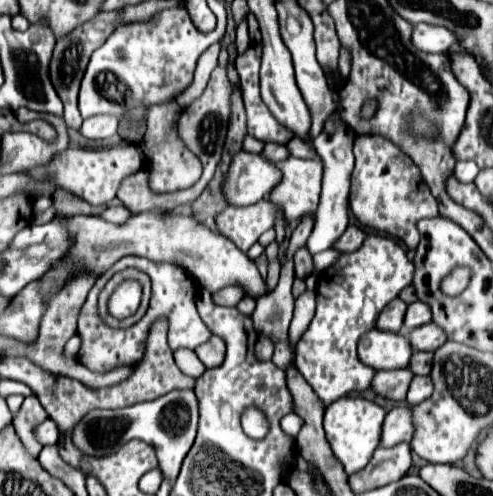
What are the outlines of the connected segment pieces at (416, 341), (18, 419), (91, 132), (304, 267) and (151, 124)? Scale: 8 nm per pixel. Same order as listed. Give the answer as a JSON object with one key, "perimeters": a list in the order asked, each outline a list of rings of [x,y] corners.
{"perimeters":[[[[434,322],[414,328],[412,332],[408,332],[408,336],[410,344],[414,344],[414,350],[438,350],[442,344],[448,342],[446,330]]],[[[29,396],[25,398],[25,404],[30,405],[30,410],[20,410],[16,417],[12,417],[13,424],[16,432],[20,434],[26,450],[36,458],[38,452],[42,450],[40,444],[34,444],[34,436],[32,436],[32,430],[34,426],[38,426],[48,418],[48,414],[42,410],[42,405],[36,396]]],[[[98,114],[98,116],[92,116],[92,118],[86,118],[82,128],[80,128],[80,134],[86,136],[86,138],[94,138],[94,140],[100,140],[100,138],[110,138],[116,134],[116,128],[118,128],[118,118],[116,116],[110,116],[110,114]]],[[[300,248],[296,252],[296,278],[298,280],[306,280],[310,274],[314,274],[314,260],[310,256],[310,252],[306,252],[306,248]]],[[[176,102],[154,104],[146,112],[148,120],[146,120],[146,134],[142,140],[142,150],[150,164],[150,186],[156,192],[174,192],[174,190],[190,188],[194,182],[198,182],[202,174],[200,160],[190,150],[186,150],[182,140],[178,140],[178,134],[176,134],[178,112],[180,112],[180,106]]]]}

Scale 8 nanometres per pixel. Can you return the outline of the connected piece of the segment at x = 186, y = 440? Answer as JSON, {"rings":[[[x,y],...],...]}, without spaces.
{"rings":[[[190,388],[172,390],[160,396],[158,400],[132,406],[132,436],[138,436],[138,440],[144,440],[150,446],[154,446],[160,470],[170,480],[176,480],[180,472],[180,464],[194,444],[196,430],[198,430],[198,416],[200,416],[198,398]]]}

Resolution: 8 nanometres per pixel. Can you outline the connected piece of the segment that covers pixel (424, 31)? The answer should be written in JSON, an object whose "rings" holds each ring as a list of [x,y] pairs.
{"rings":[[[416,24],[414,26],[414,46],[422,52],[444,54],[456,42],[458,38],[450,28],[442,28],[434,24]]]}

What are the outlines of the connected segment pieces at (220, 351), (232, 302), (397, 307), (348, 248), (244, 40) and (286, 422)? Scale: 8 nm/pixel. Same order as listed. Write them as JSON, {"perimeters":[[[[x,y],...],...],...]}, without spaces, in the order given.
{"perimeters":[[[[212,336],[210,342],[198,346],[194,352],[198,354],[198,358],[202,360],[202,364],[204,364],[206,368],[216,368],[218,364],[224,362],[226,344],[224,344],[224,340],[222,340],[220,336]]],[[[227,286],[213,294],[216,304],[224,306],[236,306],[245,296],[244,291],[239,286]]],[[[400,298],[392,300],[382,310],[382,316],[378,316],[378,328],[390,328],[390,332],[400,332],[406,308],[408,308],[408,304],[404,300],[400,300]]],[[[348,226],[346,232],[338,238],[338,244],[334,244],[334,248],[340,250],[340,252],[352,252],[352,250],[356,250],[356,248],[362,246],[362,242],[366,240],[366,236],[368,234],[364,230],[360,230],[356,226]]],[[[245,17],[236,28],[236,46],[238,46],[238,54],[242,54],[248,46],[250,46],[250,36],[248,32],[248,22]]],[[[286,414],[286,416],[282,418],[282,430],[286,430],[286,432],[292,434],[292,436],[296,436],[302,426],[304,426],[304,420],[302,420],[298,414]]]]}

